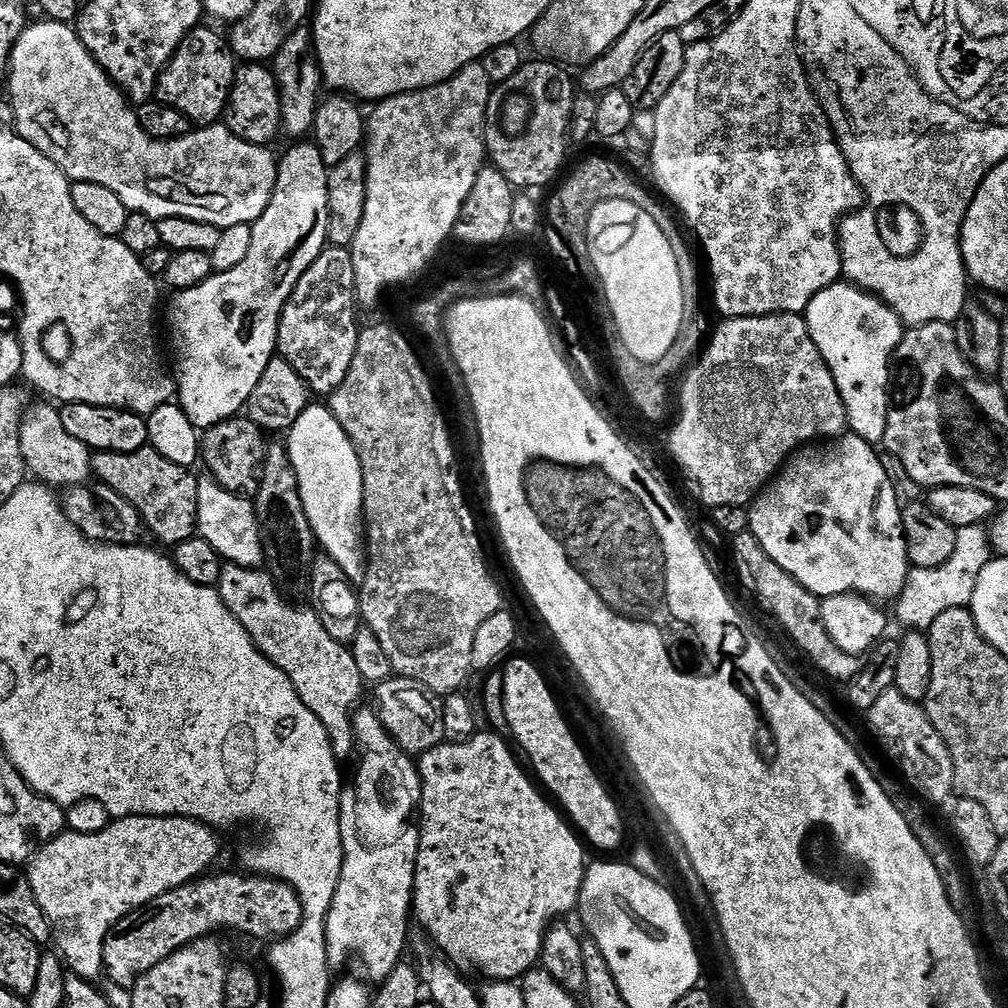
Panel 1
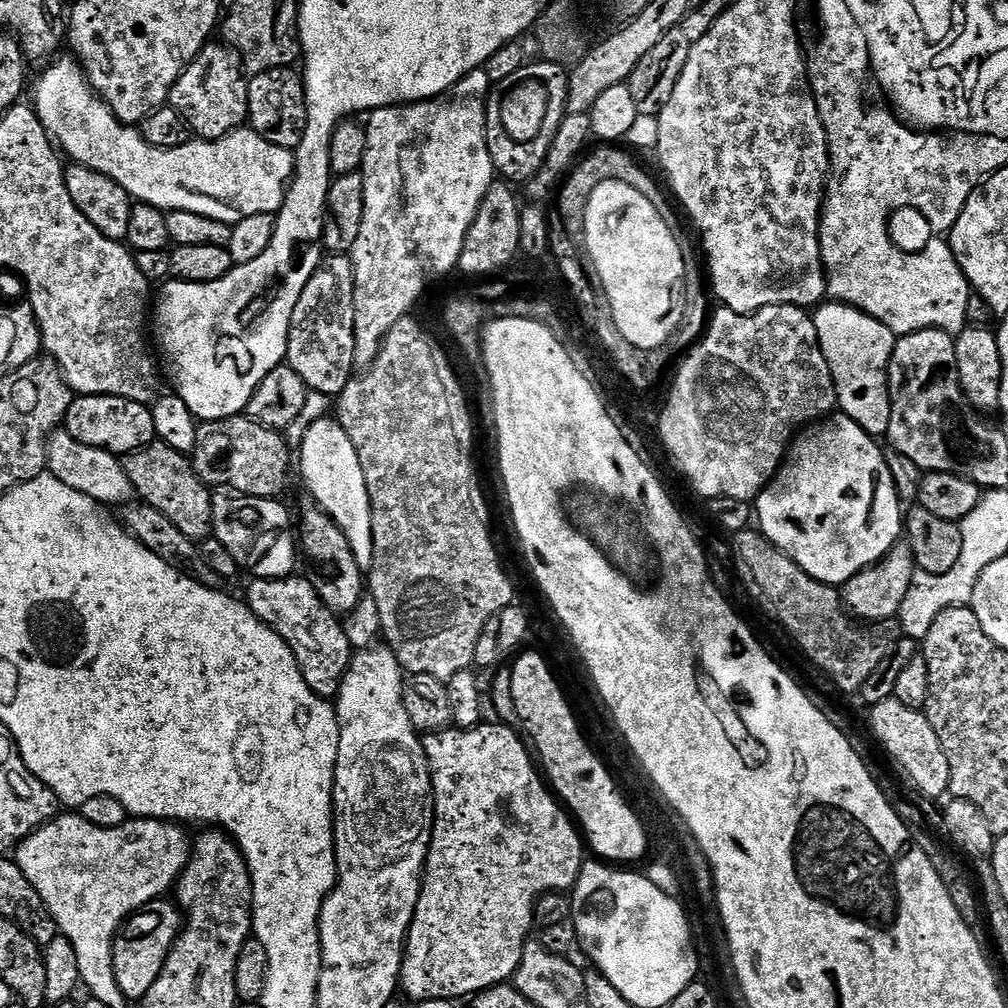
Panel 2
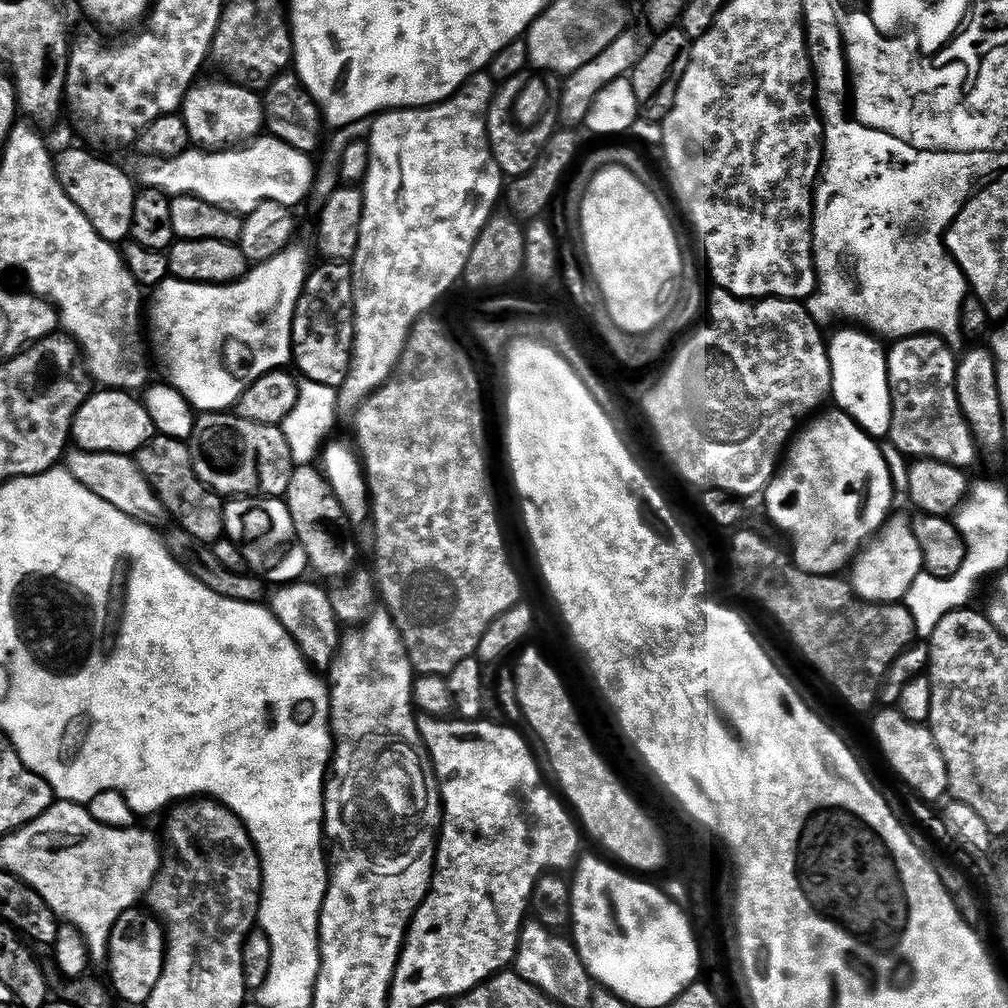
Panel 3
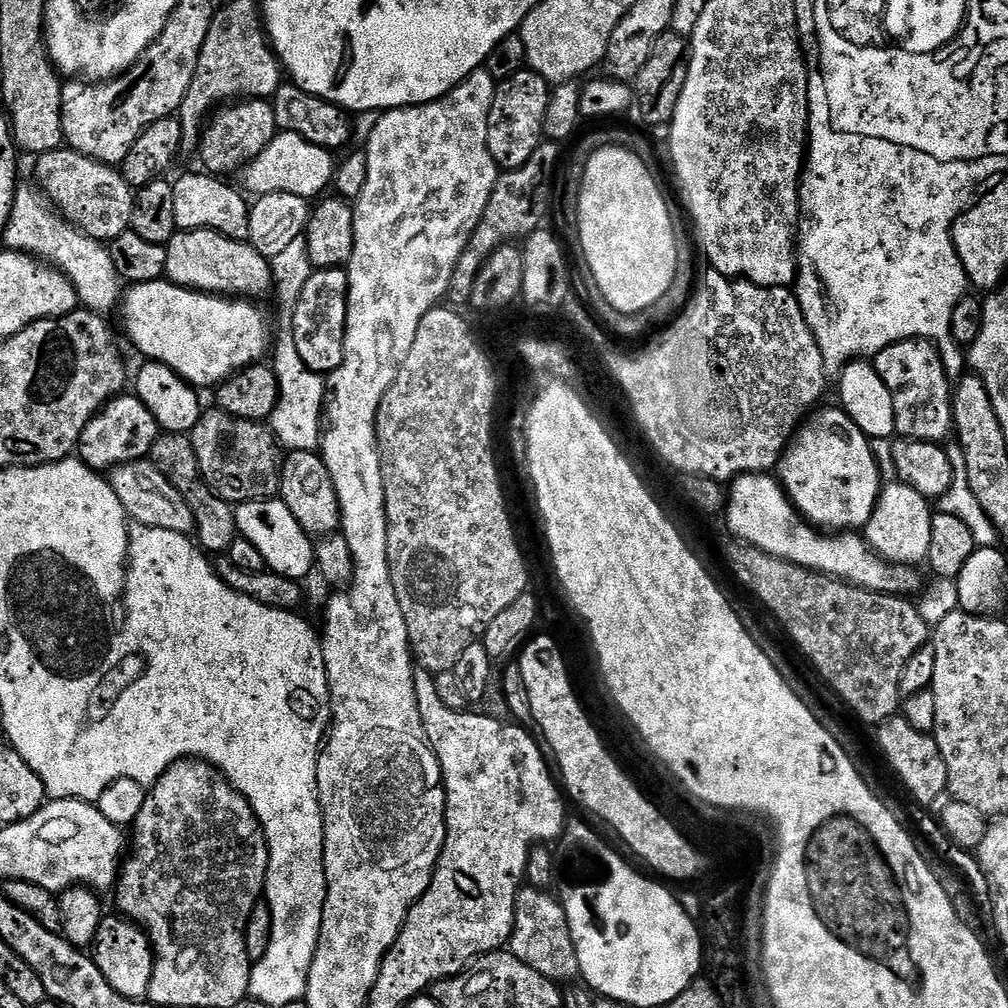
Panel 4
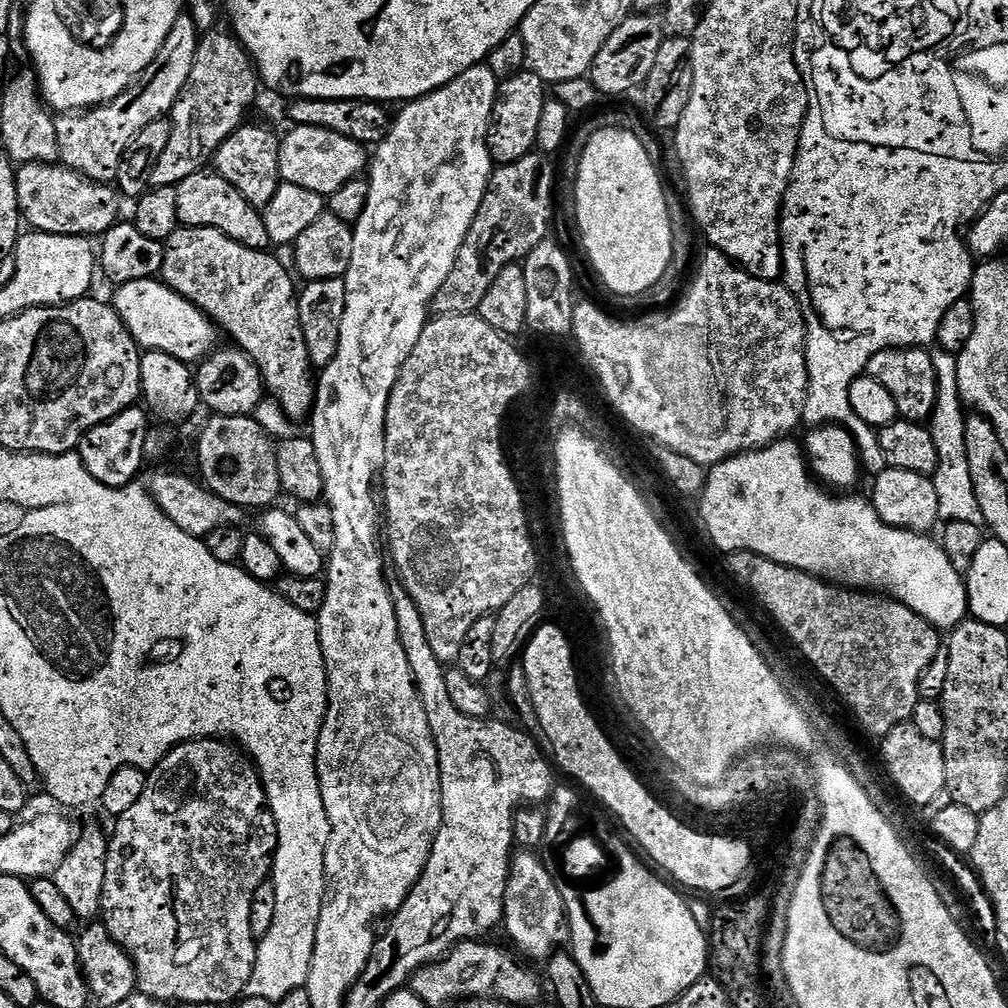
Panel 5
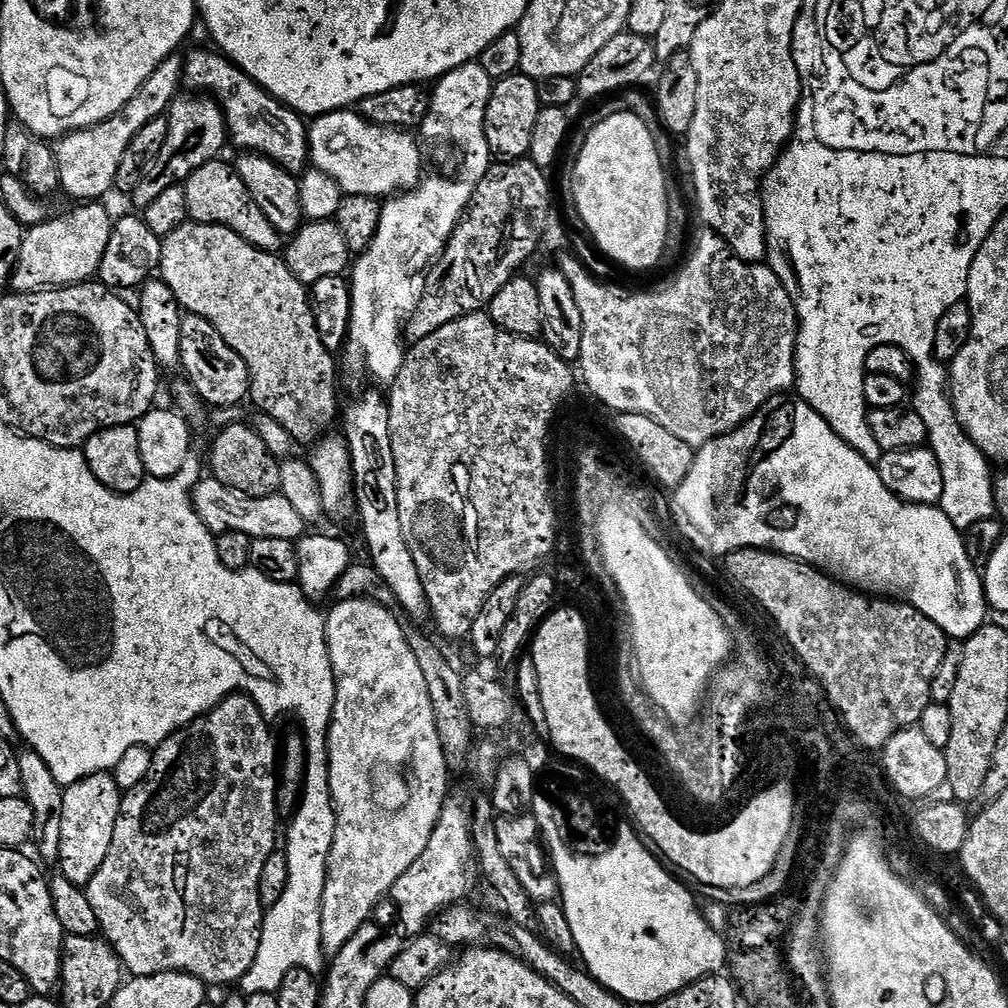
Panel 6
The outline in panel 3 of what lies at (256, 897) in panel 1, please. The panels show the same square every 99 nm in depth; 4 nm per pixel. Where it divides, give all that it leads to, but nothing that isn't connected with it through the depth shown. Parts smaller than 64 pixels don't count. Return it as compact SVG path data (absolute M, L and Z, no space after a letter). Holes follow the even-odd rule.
M139 907L130 908L114 922L108 938L106 957L108 956L108 976L112 979L111 991L117 997L120 995L128 1004L144 1006L164 969L166 936L159 920L149 919L148 924L147 918L140 911Z

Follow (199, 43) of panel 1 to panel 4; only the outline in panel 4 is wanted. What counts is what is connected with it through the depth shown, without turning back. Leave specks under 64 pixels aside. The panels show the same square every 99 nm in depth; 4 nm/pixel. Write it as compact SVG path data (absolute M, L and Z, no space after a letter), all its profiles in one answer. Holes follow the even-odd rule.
M242 100L221 107L209 119L206 131L200 141L198 157L205 164L203 167L212 174L239 173L241 169L252 163L266 146L270 146L278 129L274 110L268 100Z

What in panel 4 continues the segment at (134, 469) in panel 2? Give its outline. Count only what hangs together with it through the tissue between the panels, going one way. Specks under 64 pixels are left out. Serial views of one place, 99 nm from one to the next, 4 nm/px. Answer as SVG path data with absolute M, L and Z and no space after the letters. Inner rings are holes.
M169 432L157 436L156 444L152 447L150 453L150 459L155 464L156 469L179 492L187 494L188 505L196 519L194 536L198 541L199 547L208 554L213 554L212 552L220 552L216 554L227 553L230 545L238 539L236 531L236 508L229 501L223 500L221 496L216 495L211 488L205 485L200 475L198 454L194 454L191 435Z

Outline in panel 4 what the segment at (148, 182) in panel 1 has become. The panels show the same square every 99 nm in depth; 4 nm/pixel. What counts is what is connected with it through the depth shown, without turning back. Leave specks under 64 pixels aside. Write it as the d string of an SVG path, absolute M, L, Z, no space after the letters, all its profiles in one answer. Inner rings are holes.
M277 131L276 137L272 139L272 141L270 142L270 146L266 146L266 150L262 150L262 154L258 154L258 158L254 158L252 160L252 163L247 165L247 167L243 169L242 177L244 176L244 184L245 184L245 185L243 184L243 187L247 189L249 193L251 193L250 191L256 192L255 195L257 197L262 197L265 196L266 194L274 194L275 192L281 192L282 194L294 194L295 196L302 196L305 198L313 198L312 196L316 195L317 195L316 197L319 197L321 194L324 194L324 193L319 194L319 192L324 192L327 190L327 188L330 188L330 185L333 183L334 180L334 173L338 168L337 161L335 159L332 161L332 156L333 153L329 151L329 149L323 148L322 146L314 146L314 142L306 142L306 138L302 138L298 134L294 134L293 132Z

